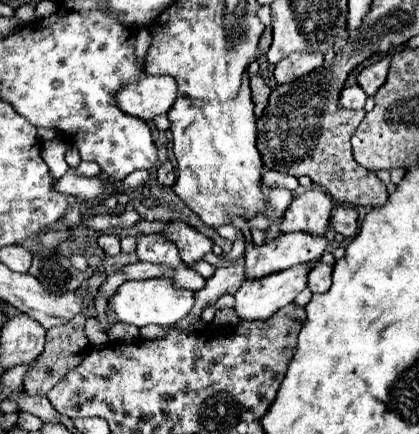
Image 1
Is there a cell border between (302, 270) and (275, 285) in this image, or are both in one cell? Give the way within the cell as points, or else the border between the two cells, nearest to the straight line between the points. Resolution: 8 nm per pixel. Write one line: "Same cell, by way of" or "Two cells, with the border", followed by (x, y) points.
Same cell, by way of (288, 276)

